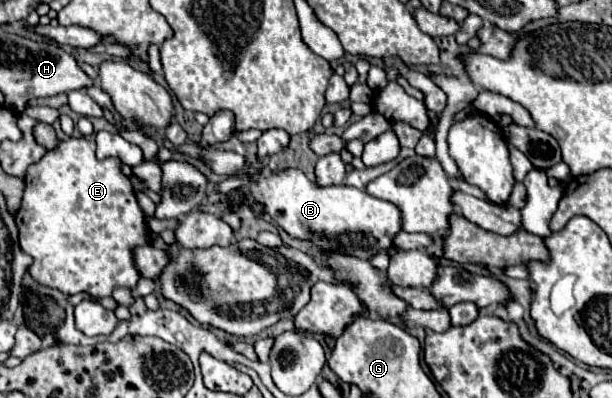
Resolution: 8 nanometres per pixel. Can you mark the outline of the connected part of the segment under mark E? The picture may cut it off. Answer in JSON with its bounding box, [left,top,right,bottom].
[16,138,152,298]

